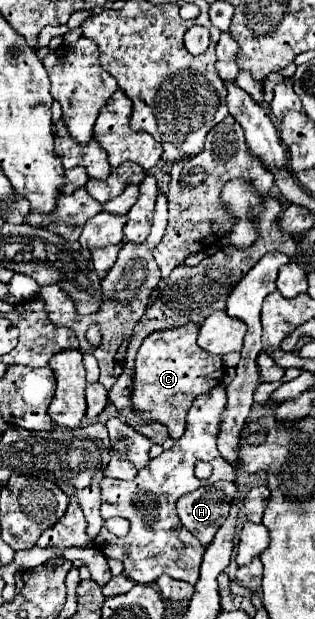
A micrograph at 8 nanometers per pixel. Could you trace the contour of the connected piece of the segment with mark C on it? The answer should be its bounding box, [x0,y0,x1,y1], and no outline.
[131,322,223,438]

